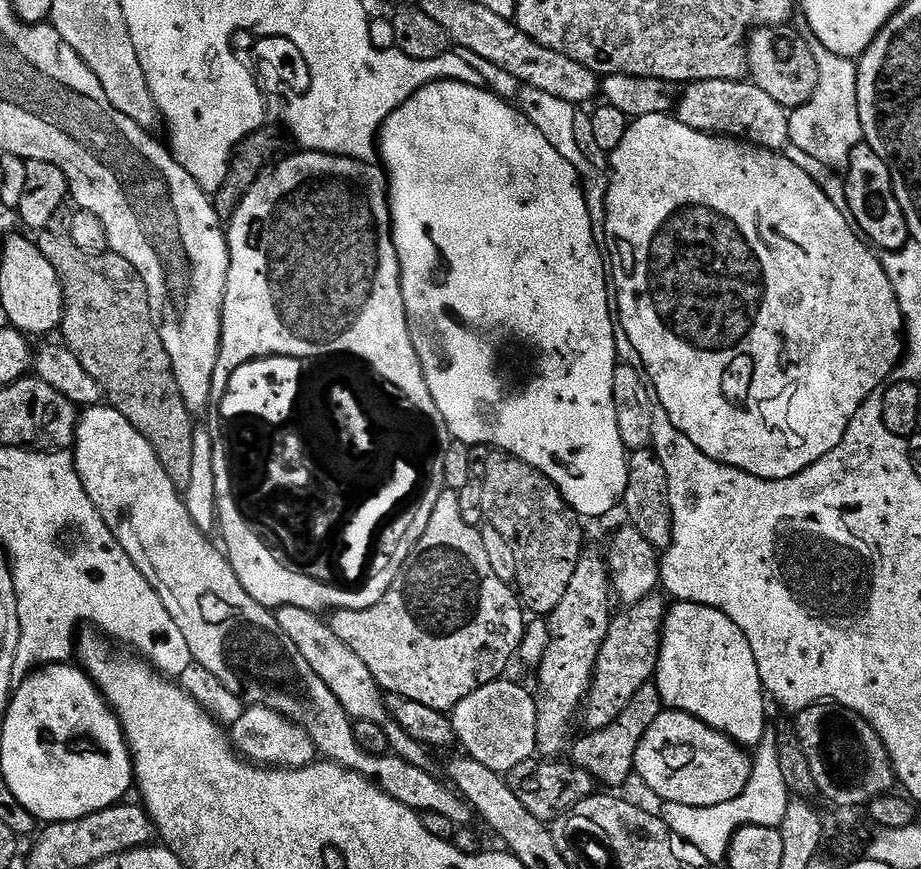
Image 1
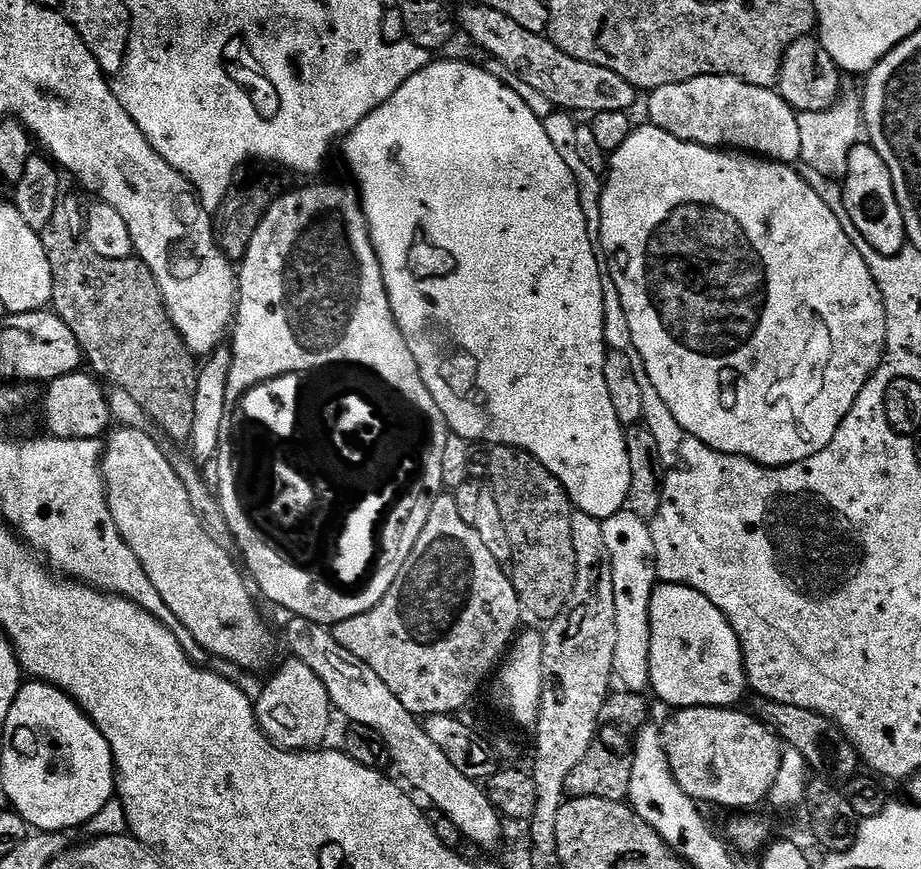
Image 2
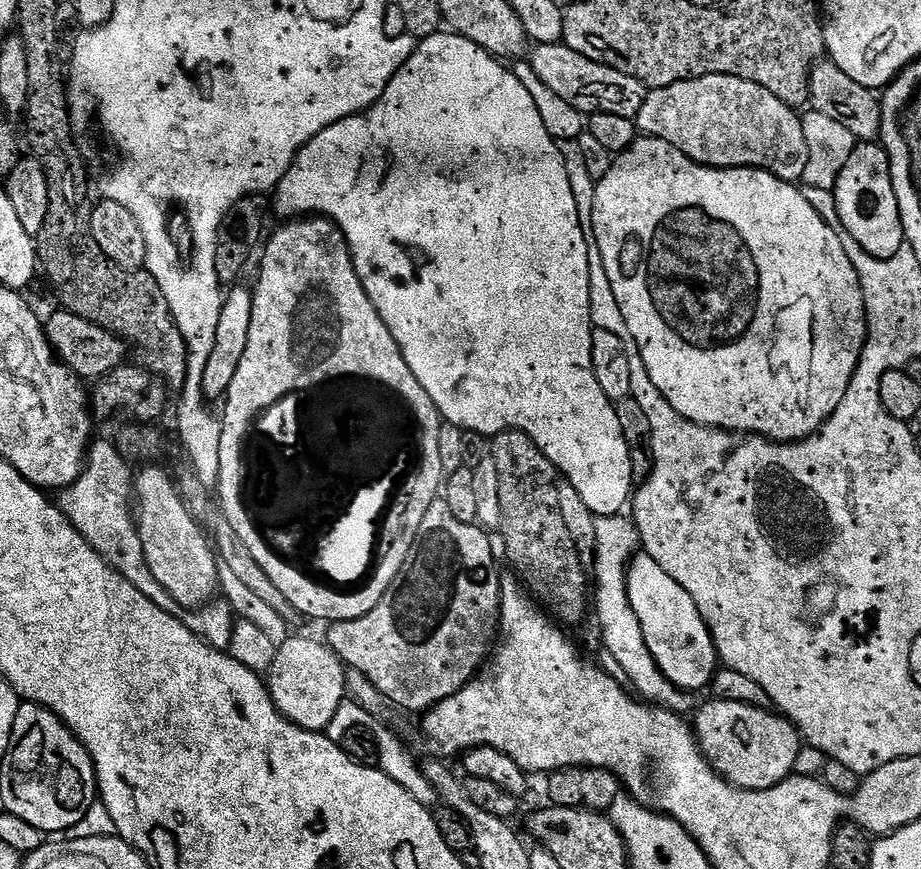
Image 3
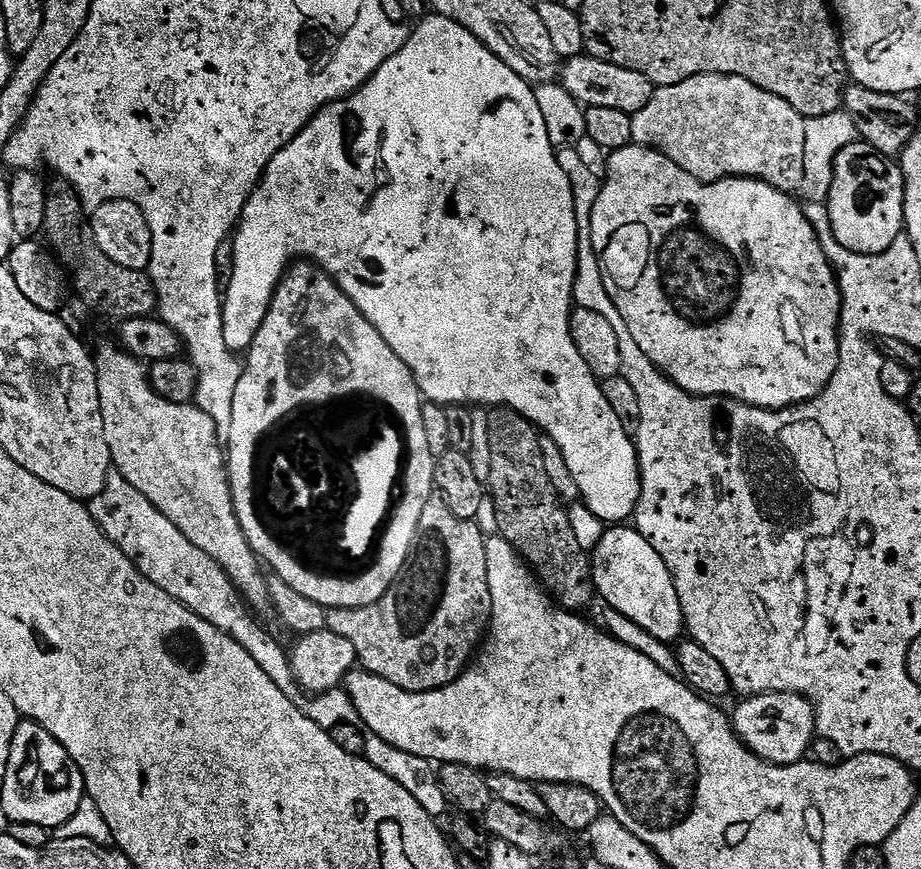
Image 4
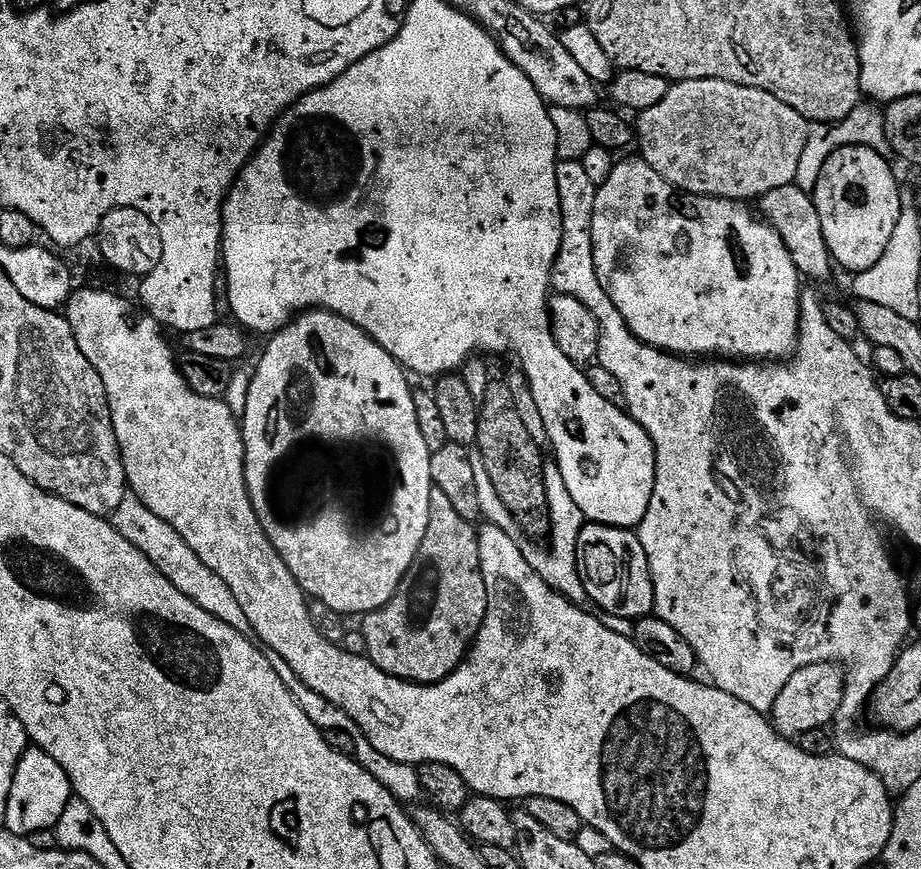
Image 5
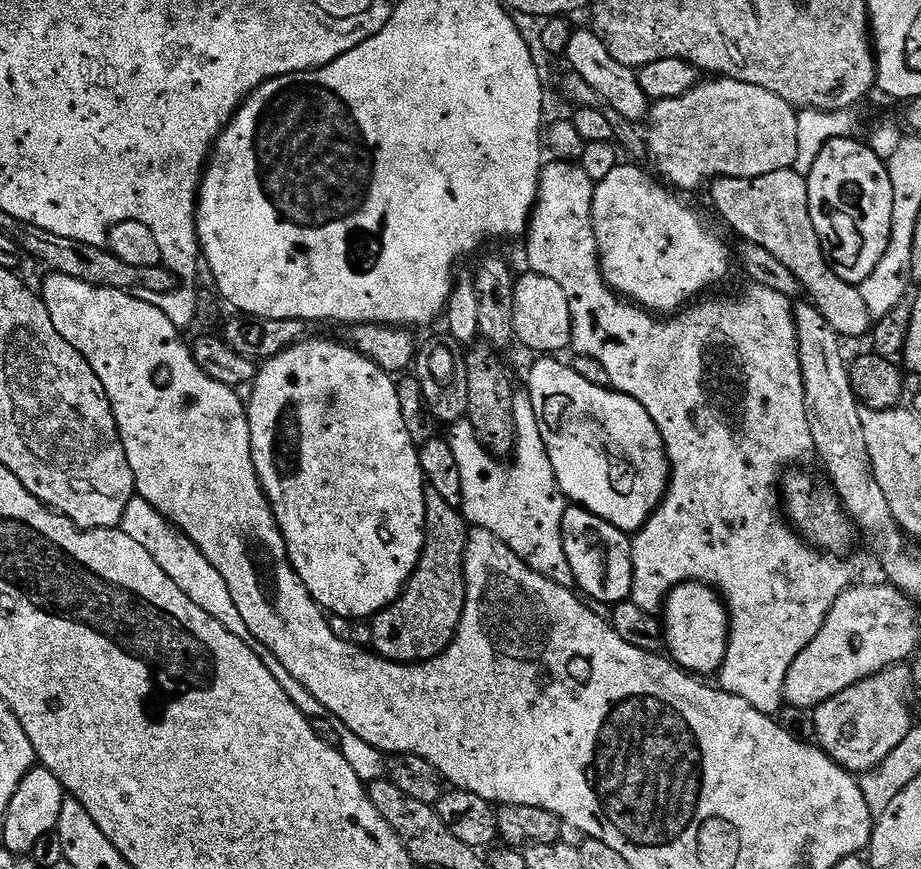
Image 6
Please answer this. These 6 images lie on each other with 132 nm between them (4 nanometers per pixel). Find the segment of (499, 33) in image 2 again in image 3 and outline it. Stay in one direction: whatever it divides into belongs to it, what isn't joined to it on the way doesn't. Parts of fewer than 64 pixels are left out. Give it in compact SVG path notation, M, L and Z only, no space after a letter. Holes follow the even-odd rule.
M562 42L535 45L530 52L530 63L550 90L583 114L601 112L635 120L638 110L642 110L642 102L646 102L648 97L649 89L638 78L630 78L630 74L622 74L622 70L594 62L570 50Z

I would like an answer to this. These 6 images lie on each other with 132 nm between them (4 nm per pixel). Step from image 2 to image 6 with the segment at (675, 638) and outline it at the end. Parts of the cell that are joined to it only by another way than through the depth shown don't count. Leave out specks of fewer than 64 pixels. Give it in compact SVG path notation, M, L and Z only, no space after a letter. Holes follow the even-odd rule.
M568 506L564 509L564 544L570 570L574 570L576 588L589 601L597 600L600 604L615 606L631 597L634 562L629 533L584 508Z

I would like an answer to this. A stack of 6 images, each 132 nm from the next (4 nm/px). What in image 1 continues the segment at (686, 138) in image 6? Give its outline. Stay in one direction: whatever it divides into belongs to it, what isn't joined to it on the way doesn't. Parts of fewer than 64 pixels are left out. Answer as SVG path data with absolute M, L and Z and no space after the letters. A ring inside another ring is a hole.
M698 80L683 89L678 101L678 118L686 126L714 136L726 136L756 145L784 150L789 145L789 109L783 108L766 90L742 80Z

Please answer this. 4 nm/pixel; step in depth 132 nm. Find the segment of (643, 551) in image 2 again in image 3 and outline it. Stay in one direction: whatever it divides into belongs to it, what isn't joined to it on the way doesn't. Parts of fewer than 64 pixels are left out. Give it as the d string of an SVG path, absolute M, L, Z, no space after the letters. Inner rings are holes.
M624 514L597 516L594 522L594 538L596 539L594 616L596 612L597 618L600 619L600 636L604 639L605 650L612 655L613 662L628 675L627 683L645 701L664 708L668 712L695 713L698 707L697 693L675 688L666 678L666 674L662 674L658 670L658 666L654 662L654 654L650 654L649 648L646 647L646 638L642 638L642 625L638 622L638 614L634 614L634 606L630 606L628 566L632 563L632 557L637 555L638 549L641 547L636 521Z

